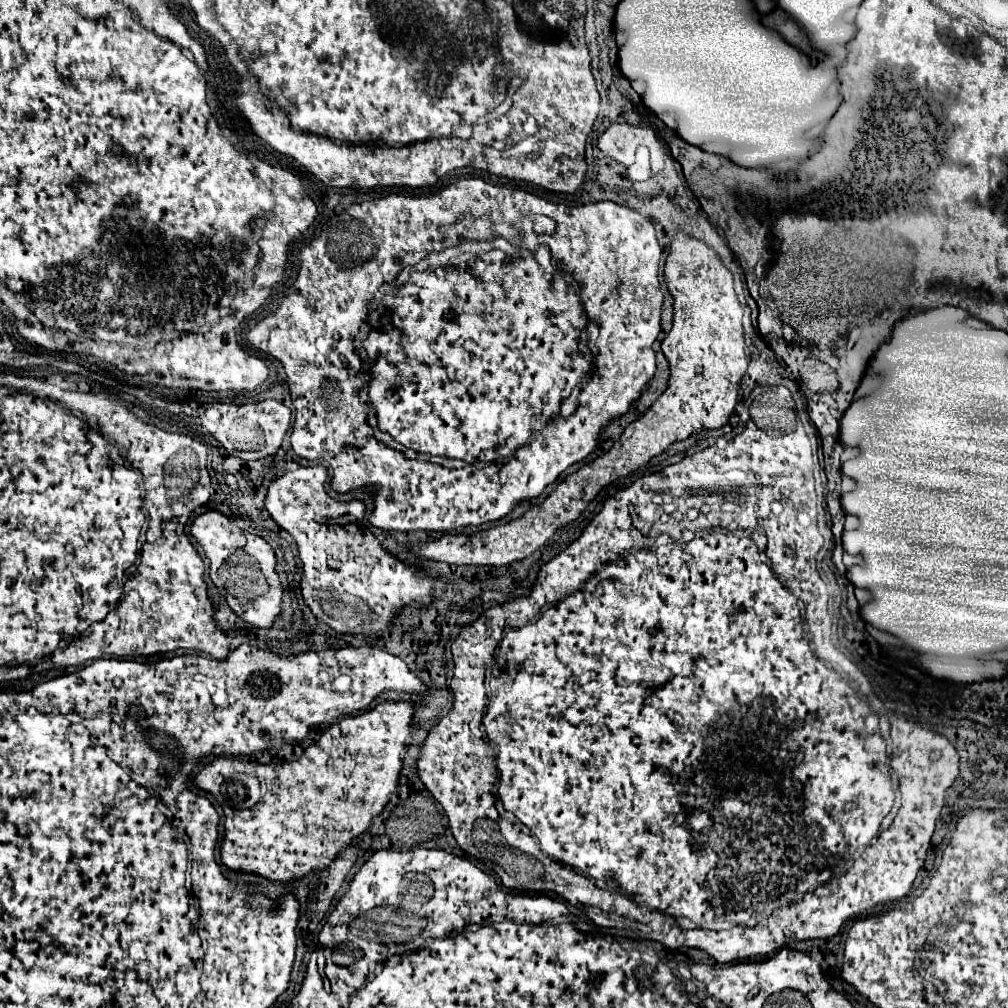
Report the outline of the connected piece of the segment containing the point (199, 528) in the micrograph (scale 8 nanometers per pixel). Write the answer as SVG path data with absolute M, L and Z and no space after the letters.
M215 510L199 514L191 524L191 534L203 546L211 562L209 576L229 608L255 628L271 628L283 612L283 586L277 574L277 556L269 542L257 534L243 532Z

